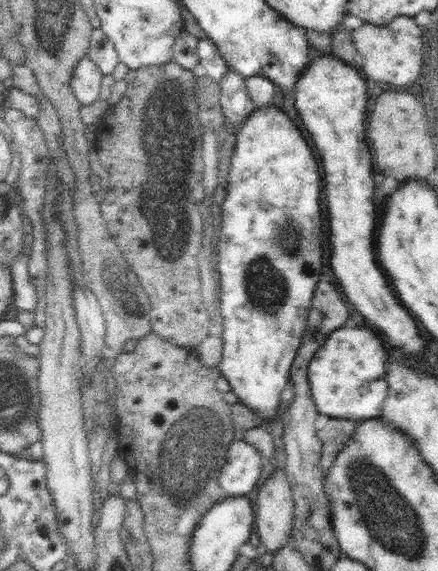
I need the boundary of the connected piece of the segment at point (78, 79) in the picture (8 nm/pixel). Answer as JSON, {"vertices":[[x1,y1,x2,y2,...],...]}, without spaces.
{"vertices":[[87,54,80,58,73,68,70,85,81,106,100,99,102,80,103,74,98,65]]}

